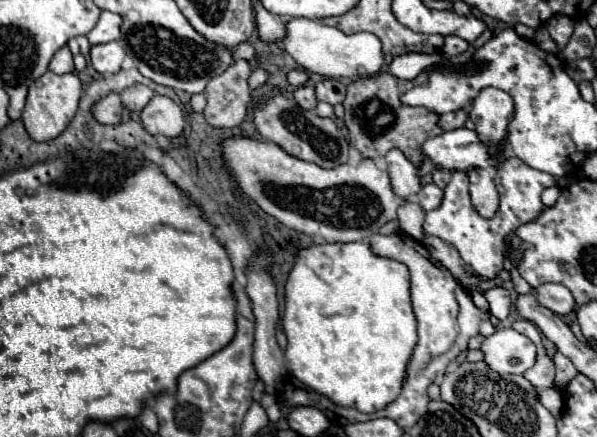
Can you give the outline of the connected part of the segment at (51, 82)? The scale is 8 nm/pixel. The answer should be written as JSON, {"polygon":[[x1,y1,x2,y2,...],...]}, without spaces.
{"polygon":[[45,72,41,78,37,78,27,94,27,104,23,110,23,124,27,134,37,140,37,142,45,142,51,138,57,138,67,124,73,120,75,112,77,112,77,104,79,104,79,96,81,96,81,82,77,78,77,74,53,74,53,72]]}

